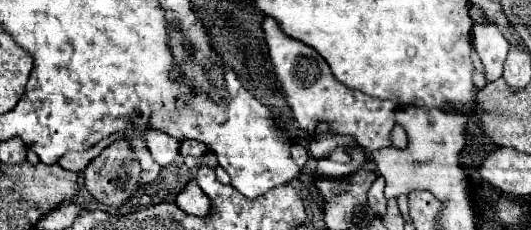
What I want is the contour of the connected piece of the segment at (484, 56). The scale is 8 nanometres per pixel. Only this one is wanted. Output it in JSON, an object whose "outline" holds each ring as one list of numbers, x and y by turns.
{"outline":[[492,23,486,25,474,25,472,27,472,45,480,55,480,61,484,65,484,77,486,83,496,81,502,77,502,65,508,57,510,43,500,33,500,29]]}

